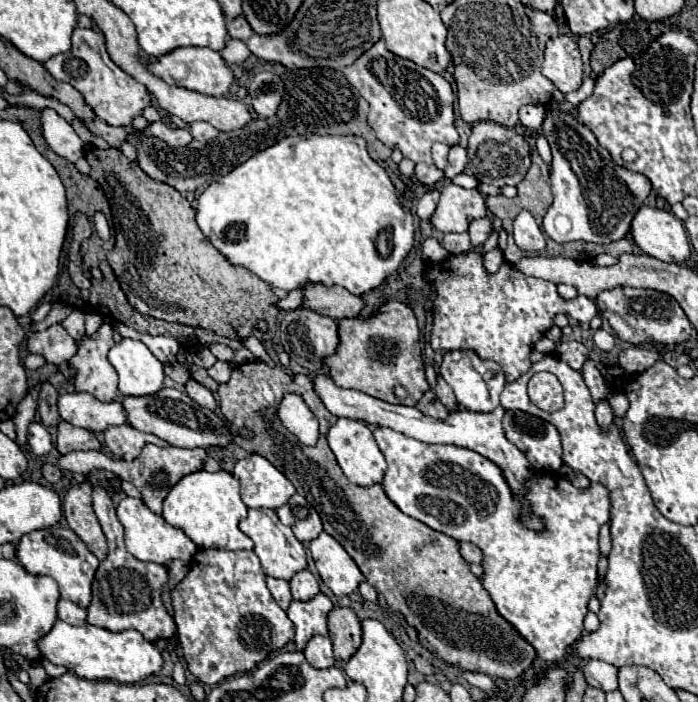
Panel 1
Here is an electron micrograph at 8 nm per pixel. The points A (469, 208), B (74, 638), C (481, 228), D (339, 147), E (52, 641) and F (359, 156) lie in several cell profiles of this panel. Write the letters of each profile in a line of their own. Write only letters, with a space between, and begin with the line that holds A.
A
B E
C
D F

